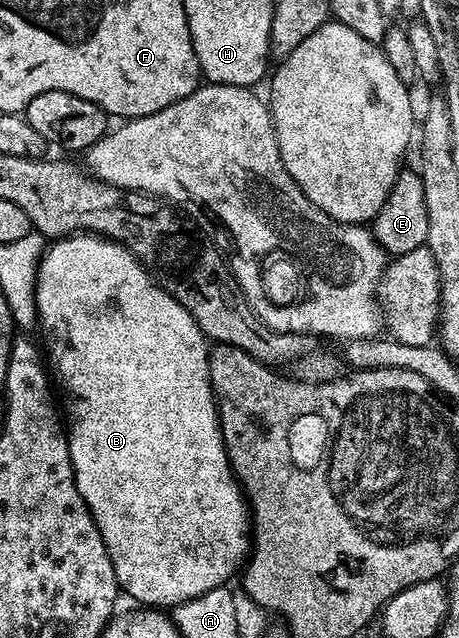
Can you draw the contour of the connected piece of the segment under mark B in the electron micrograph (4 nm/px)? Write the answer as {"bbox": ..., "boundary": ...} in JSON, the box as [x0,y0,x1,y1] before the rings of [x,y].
{"bbox":[34,233,252,609],"boundary":[[[79,233],[76,235],[67,235],[66,238],[51,242],[42,252],[42,259],[38,262],[38,273],[34,280],[34,306],[36,308],[36,319],[44,330],[50,334],[50,355],[54,358],[54,367],[58,370],[58,379],[62,382],[62,387],[66,390],[66,407],[70,410],[70,423],[68,419],[68,442],[70,444],[70,460],[74,470],[74,484],[76,489],[80,489],[80,497],[88,505],[92,517],[96,521],[96,529],[100,529],[100,537],[108,549],[108,557],[112,561],[112,569],[116,573],[116,581],[123,592],[126,591],[135,599],[135,604],[141,605],[146,609],[173,609],[179,607],[182,603],[192,601],[212,589],[229,584],[230,578],[234,575],[234,570],[241,568],[247,562],[252,546],[252,512],[248,506],[248,500],[238,482],[230,470],[230,462],[226,456],[226,446],[222,440],[222,427],[218,424],[218,404],[214,397],[214,390],[210,384],[210,352],[208,340],[202,331],[198,328],[198,323],[190,314],[184,305],[180,305],[178,299],[172,298],[163,287],[159,287],[154,282],[149,271],[143,267],[140,260],[131,253],[123,243],[115,243],[112,239],[103,239],[102,236],[93,233]]]}

